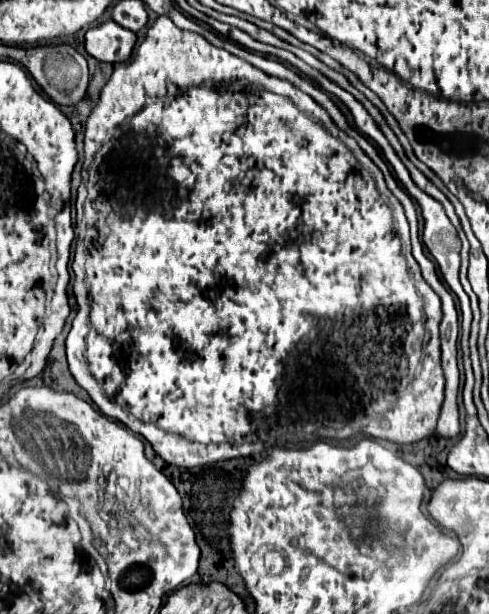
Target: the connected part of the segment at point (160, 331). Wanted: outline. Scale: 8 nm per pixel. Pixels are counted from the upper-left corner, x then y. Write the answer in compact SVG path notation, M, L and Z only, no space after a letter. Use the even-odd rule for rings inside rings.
M159 16L147 28L147 36L139 44L133 60L125 62L123 66L117 66L109 82L103 86L101 96L87 118L83 144L87 176L82 176L82 182L87 181L87 198L95 208L97 220L93 224L85 224L85 230L77 234L85 242L85 282L89 282L89 298L84 286L73 287L79 309L72 322L71 332L67 336L67 362L77 384L89 394L101 412L105 412L109 418L119 420L133 432L137 432L137 422L153 422L155 426L145 424L145 428L141 428L141 436L151 442L155 452L167 464L179 468L199 468L219 460L231 460L237 456L261 452L265 450L267 442L269 446L283 444L283 440L279 438L283 432L291 434L291 444L315 442L323 438L341 440L353 434L385 438L397 444L413 444L427 438L435 430L439 410L443 404L445 386L439 360L441 352L437 328L441 322L441 300L423 280L420 267L412 255L410 227L404 208L388 189L383 173L365 152L357 147L357 142L353 138L349 138L333 124L329 114L311 96L297 90L287 80L273 78L257 70L249 62L229 54L227 50L209 44L201 34L177 28L167 16ZM389 204L395 204L395 210L401 210L403 216L395 214L393 206Z

